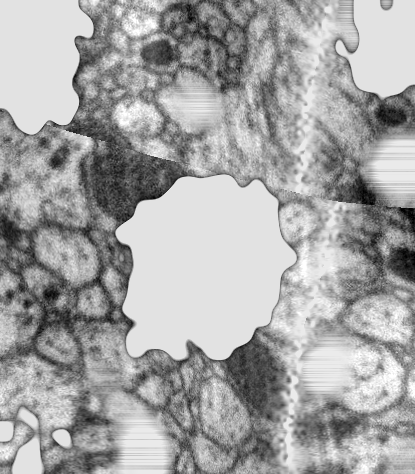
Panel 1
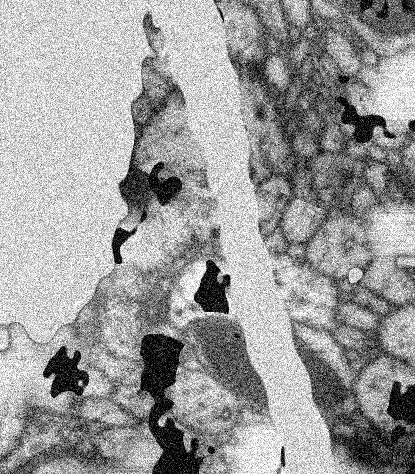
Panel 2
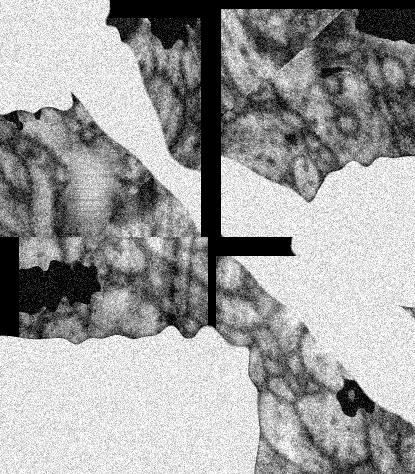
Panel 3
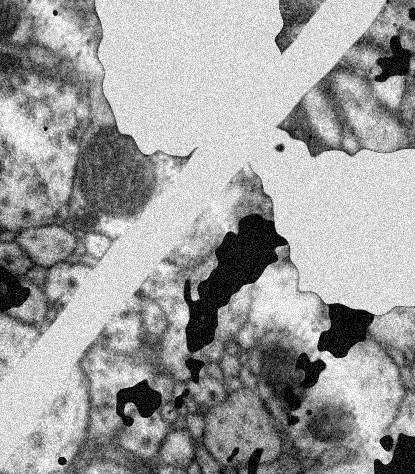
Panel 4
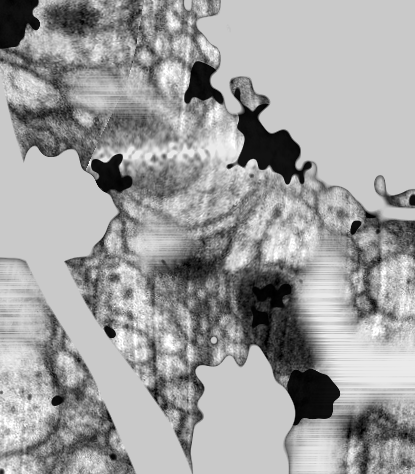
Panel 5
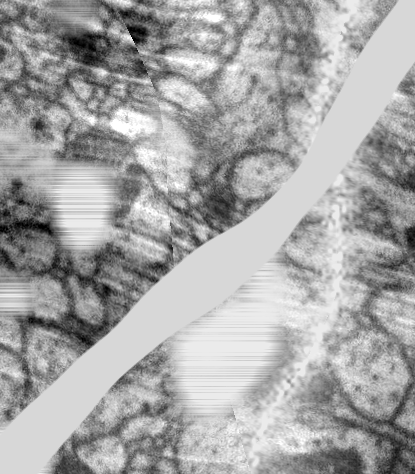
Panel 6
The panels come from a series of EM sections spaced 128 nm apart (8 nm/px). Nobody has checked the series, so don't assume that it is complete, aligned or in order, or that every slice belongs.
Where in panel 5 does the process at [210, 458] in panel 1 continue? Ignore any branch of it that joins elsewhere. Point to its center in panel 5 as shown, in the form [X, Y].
[188, 397]

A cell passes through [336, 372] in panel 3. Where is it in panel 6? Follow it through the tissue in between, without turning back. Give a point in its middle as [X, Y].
[410, 315]

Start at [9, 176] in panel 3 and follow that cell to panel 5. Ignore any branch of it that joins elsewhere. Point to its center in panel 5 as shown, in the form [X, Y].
[24, 92]

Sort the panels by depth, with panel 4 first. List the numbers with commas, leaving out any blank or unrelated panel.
4, 6, 1, 2, 5, 3

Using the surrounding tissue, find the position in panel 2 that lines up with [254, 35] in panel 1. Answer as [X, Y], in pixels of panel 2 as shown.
[282, 3]

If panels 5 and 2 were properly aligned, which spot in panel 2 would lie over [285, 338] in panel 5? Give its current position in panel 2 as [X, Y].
[240, 370]

